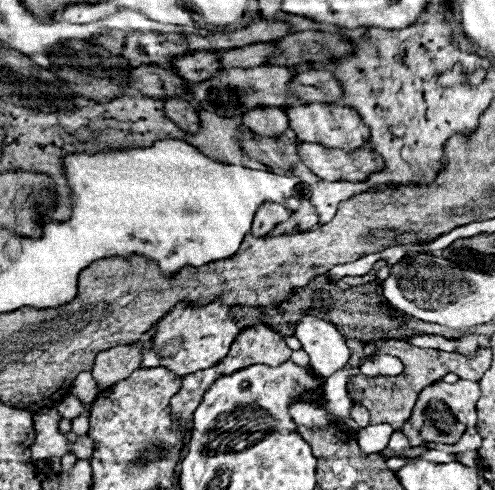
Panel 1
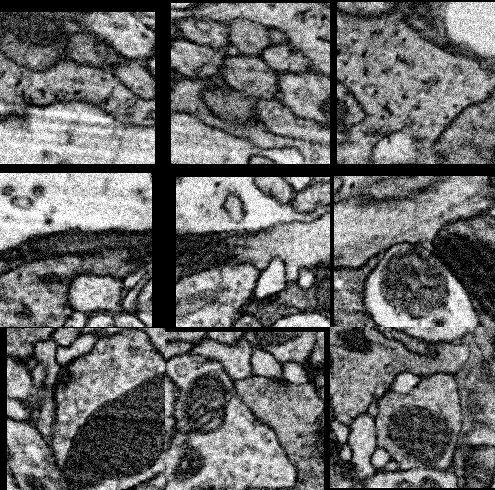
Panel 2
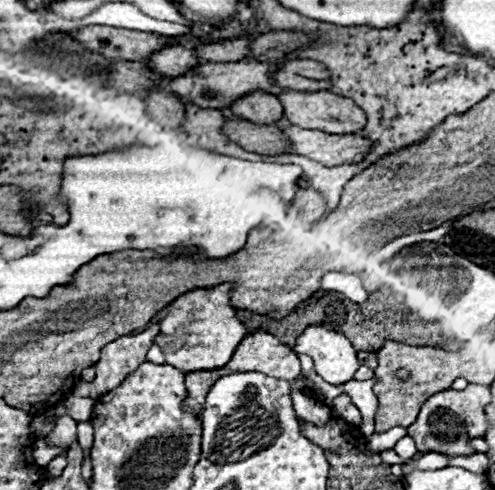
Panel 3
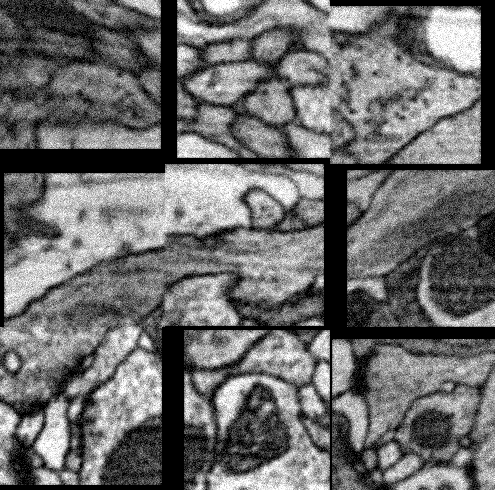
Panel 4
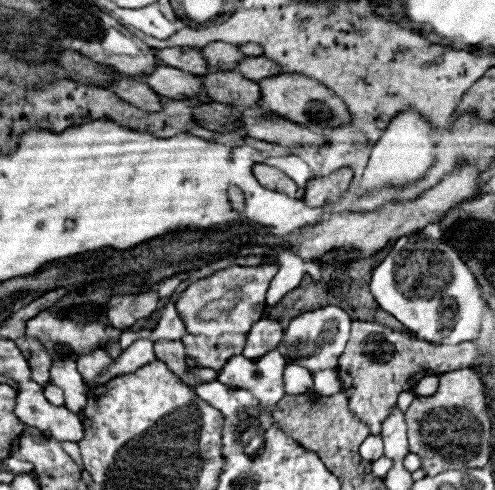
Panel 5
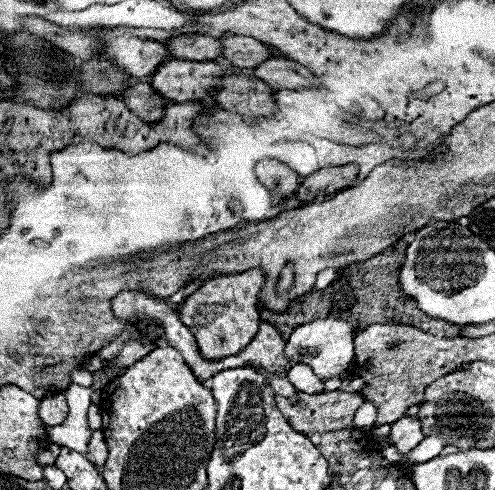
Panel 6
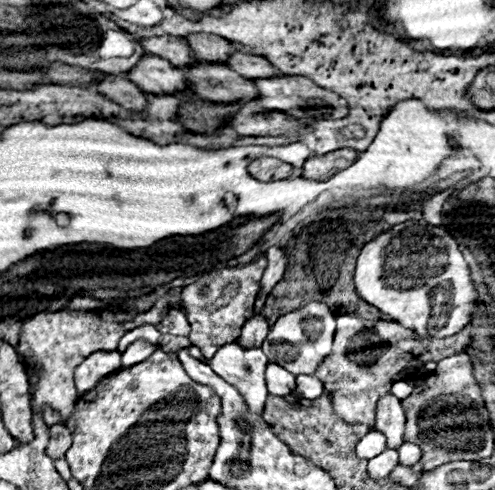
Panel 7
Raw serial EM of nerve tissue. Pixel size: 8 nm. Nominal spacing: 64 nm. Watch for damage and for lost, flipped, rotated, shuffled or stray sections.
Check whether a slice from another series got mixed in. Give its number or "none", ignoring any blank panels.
none

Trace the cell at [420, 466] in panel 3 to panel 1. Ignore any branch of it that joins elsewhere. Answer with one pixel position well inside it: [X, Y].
[432, 456]

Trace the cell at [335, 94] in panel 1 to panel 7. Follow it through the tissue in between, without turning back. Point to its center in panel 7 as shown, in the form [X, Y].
[253, 66]

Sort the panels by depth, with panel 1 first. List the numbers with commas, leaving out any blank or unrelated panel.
1, 3, 4, 6, 2, 5, 7

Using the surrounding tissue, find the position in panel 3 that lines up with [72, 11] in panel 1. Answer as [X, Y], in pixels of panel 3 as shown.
[68, 11]

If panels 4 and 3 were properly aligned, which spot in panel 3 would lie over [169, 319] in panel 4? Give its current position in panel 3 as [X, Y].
[185, 328]

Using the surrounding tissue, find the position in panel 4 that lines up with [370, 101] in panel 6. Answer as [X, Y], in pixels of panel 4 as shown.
[335, 120]

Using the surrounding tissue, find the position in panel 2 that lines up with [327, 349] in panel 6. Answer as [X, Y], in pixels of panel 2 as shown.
[294, 339]

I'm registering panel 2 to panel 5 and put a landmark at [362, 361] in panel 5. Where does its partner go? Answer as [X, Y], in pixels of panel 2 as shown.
[334, 349]

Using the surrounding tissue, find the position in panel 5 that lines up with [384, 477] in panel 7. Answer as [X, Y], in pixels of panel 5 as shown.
[384, 482]

